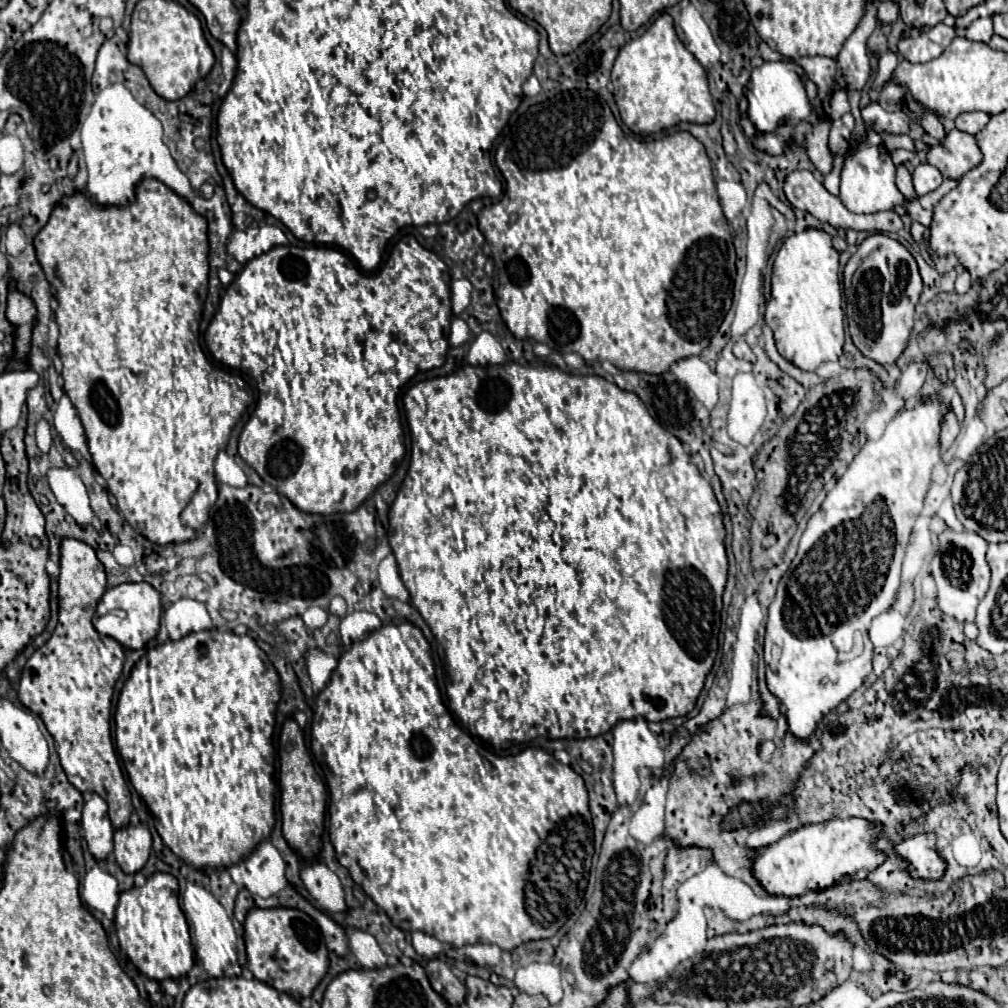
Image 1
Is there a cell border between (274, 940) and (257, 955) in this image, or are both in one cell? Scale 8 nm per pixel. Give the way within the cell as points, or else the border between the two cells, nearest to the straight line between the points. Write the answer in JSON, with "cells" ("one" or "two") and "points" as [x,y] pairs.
{"cells":"one","points":[[262,949]]}

